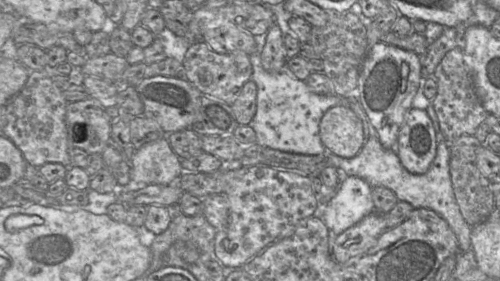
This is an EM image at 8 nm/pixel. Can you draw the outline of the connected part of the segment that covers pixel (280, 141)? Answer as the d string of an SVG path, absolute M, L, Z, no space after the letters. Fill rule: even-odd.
M267 33L254 36L256 50L254 53L249 55L249 59L252 65L251 80L256 84L257 87L256 113L250 124L256 133L256 142L261 146L286 153L302 155L323 155L328 151L320 139L320 121L328 109L342 104L348 105L348 101L346 98L339 97L335 94L330 96L315 94L310 91L305 81L300 81L294 78L285 70L278 73L271 73L266 71L263 68L261 62L261 52L265 46L266 37Z

